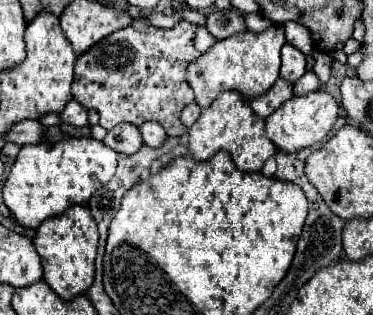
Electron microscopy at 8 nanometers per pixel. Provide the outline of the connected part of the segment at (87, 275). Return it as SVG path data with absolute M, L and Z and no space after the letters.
M70 206L64 214L44 220L34 236L36 252L42 258L44 280L60 298L74 298L84 294L94 282L94 258L98 248L98 228L86 206Z

